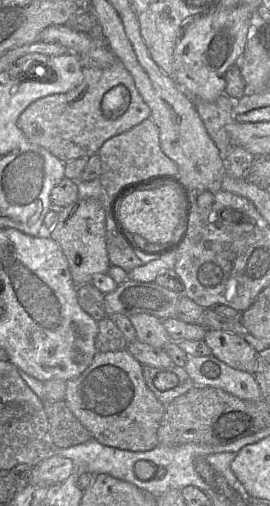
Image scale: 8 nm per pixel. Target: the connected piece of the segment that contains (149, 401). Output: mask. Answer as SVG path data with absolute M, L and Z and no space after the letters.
M126 349L96 351L92 363L76 378L65 381L64 401L90 433L92 439L113 448L132 452L149 451L158 445L157 432L165 412L165 406L155 397L143 377L143 366Z

